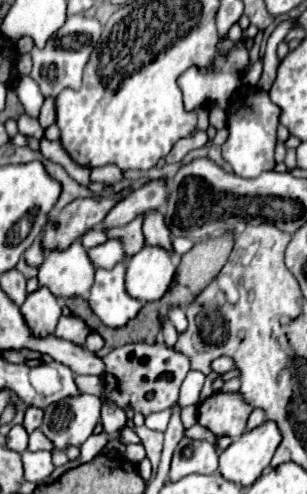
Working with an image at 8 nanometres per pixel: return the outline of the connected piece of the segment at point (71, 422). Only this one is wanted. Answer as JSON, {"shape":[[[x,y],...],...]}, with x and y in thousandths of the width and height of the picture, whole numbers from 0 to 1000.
{"shape":[[[300,798],[221,802],[143,830],[130,870],[189,911],[208,911],[221,899],[267,903],[326,850],[326,818],[332,810]]]}

